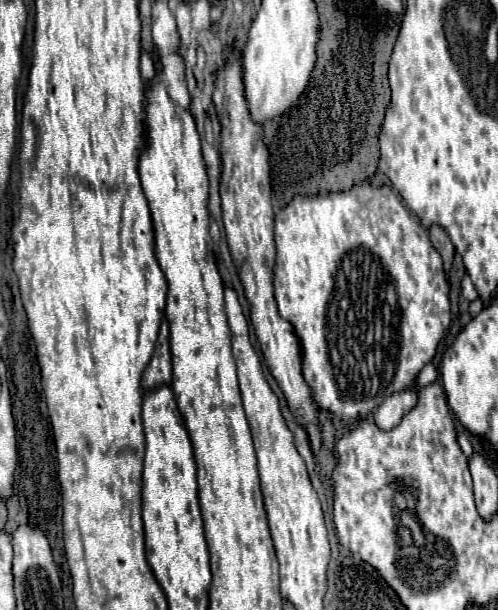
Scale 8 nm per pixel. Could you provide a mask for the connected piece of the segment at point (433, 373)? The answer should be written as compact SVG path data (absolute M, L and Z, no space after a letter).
M427 363L427 365L419 371L419 375L417 375L417 379L415 379L415 383L417 383L419 389L425 387L425 385L429 385L429 383L435 383L435 381L437 381L437 369L435 369L431 363Z

